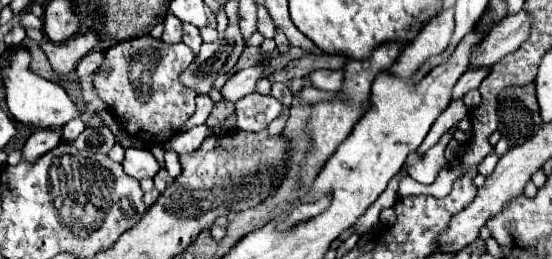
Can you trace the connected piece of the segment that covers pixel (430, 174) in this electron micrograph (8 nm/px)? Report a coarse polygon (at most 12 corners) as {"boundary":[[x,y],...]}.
{"boundary":[[444,134],[424,156],[406,160],[408,174],[420,184],[432,184],[444,166]]}

